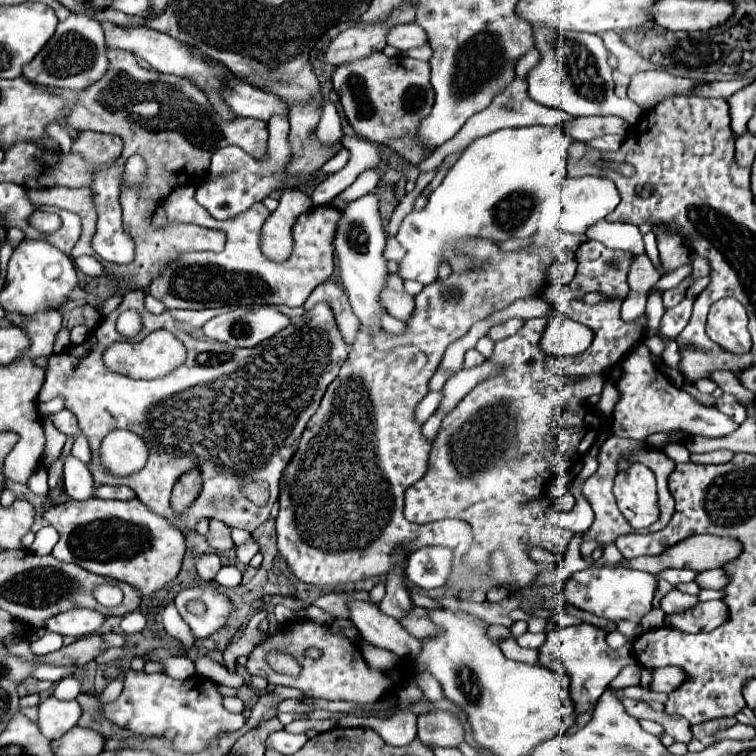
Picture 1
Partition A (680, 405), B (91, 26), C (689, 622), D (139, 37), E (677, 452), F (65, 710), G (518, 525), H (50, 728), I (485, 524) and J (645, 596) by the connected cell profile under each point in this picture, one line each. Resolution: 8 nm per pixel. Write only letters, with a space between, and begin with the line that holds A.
A
B
C
D
E
F H
G I
J

